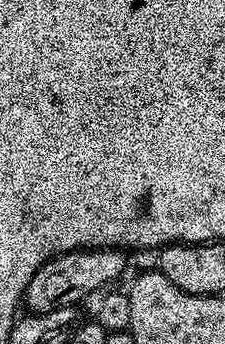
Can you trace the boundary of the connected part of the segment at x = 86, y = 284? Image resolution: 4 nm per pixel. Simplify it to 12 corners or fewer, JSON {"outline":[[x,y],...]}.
{"outline":[[119,249],[52,257],[27,283],[30,314],[76,306],[125,269]]}

